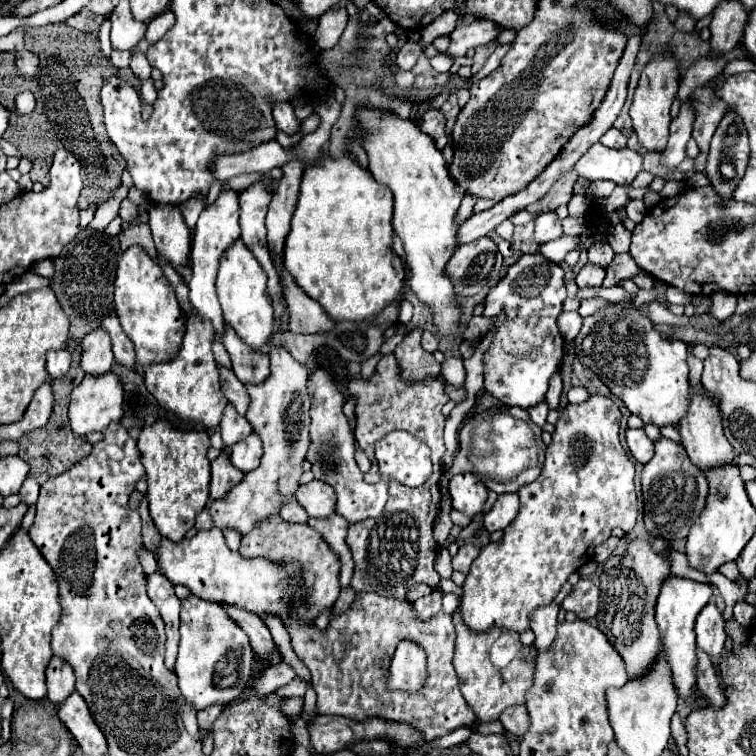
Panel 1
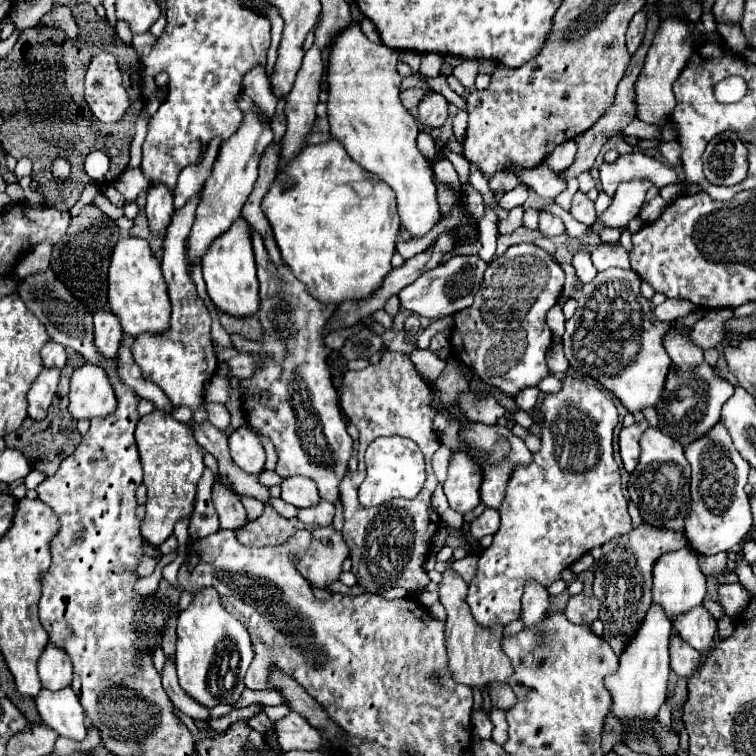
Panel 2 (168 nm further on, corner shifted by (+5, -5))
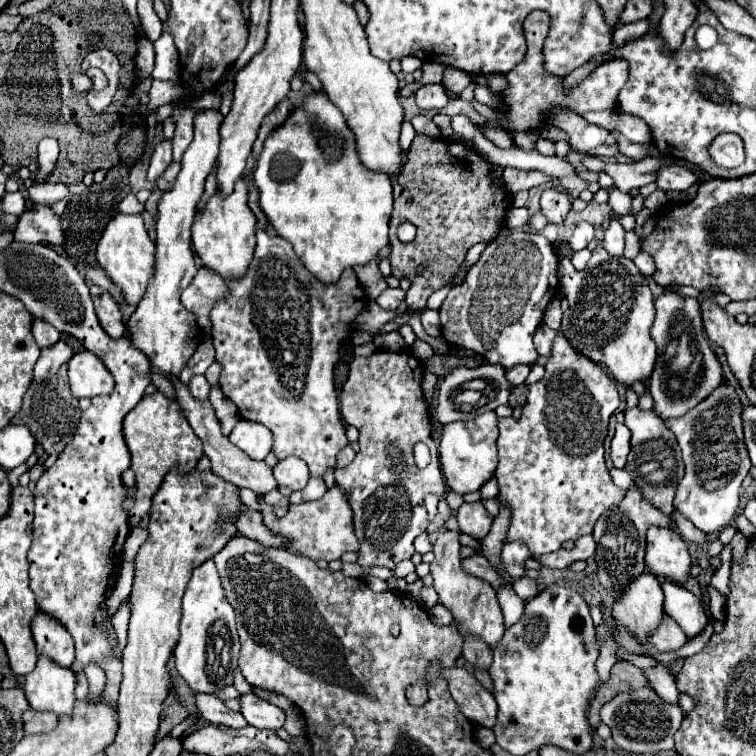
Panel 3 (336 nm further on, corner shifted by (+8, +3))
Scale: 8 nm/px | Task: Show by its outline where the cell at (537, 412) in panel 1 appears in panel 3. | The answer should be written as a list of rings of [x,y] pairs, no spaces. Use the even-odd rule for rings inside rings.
[[[512,366],[512,370],[506,370],[506,378],[512,386],[518,386],[526,380],[526,376],[530,374],[528,366]]]

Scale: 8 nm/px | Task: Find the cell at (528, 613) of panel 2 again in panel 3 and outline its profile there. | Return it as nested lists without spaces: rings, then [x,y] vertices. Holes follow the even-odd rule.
[[[504,540],[500,556],[504,560],[506,572],[512,578],[524,576],[524,560],[528,558],[528,550],[526,550],[526,546],[522,546],[522,542],[506,542]]]

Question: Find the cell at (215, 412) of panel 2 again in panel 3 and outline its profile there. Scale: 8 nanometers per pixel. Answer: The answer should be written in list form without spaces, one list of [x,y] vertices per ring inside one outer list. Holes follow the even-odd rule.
[[[198,374],[198,376],[192,376],[192,380],[190,380],[188,388],[190,388],[190,392],[192,392],[192,396],[194,396],[196,400],[208,400],[210,384],[206,382],[206,378],[204,378],[202,374]]]

